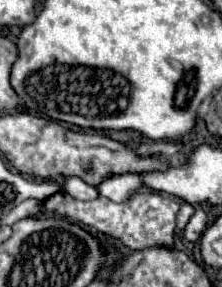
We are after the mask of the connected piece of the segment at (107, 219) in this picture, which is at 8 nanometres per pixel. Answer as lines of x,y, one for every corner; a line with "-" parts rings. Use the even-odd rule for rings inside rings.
59,191
51,195
49,199
45,199
45,207
57,215
75,219
83,225
91,225
99,233
119,239
125,247
147,249
155,245
173,245
175,213
181,207
181,203
177,199
161,197
159,193
151,193
151,191
137,193
125,203
113,203
111,199
105,199
105,197
97,197
95,201
81,201
81,199
73,199
71,195
65,195
63,191
-
99,205
101,205
101,211
99,211

